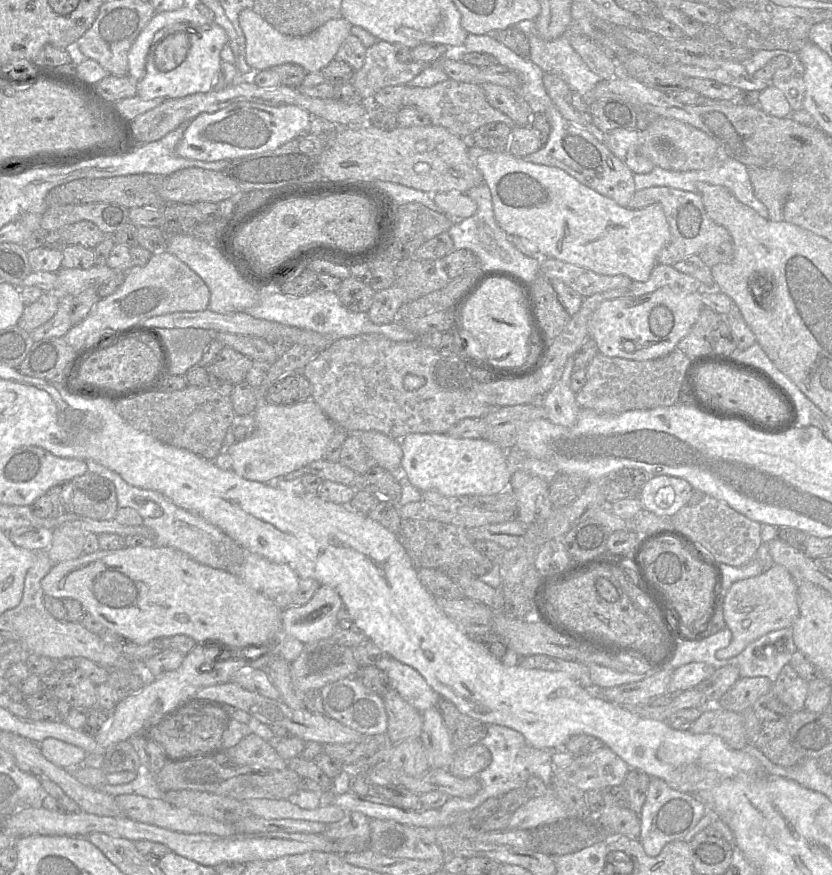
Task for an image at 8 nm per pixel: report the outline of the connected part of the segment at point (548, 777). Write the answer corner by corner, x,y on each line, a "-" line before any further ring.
487,725
486,736
480,741
480,744
486,747
491,754
491,763
476,776
481,784
480,790
470,798
449,798
439,808
443,813
472,813
490,797
500,798
513,789
526,788
526,782
531,776
540,778
546,785
552,783
555,769
551,761
552,751
531,747
518,731
500,725

